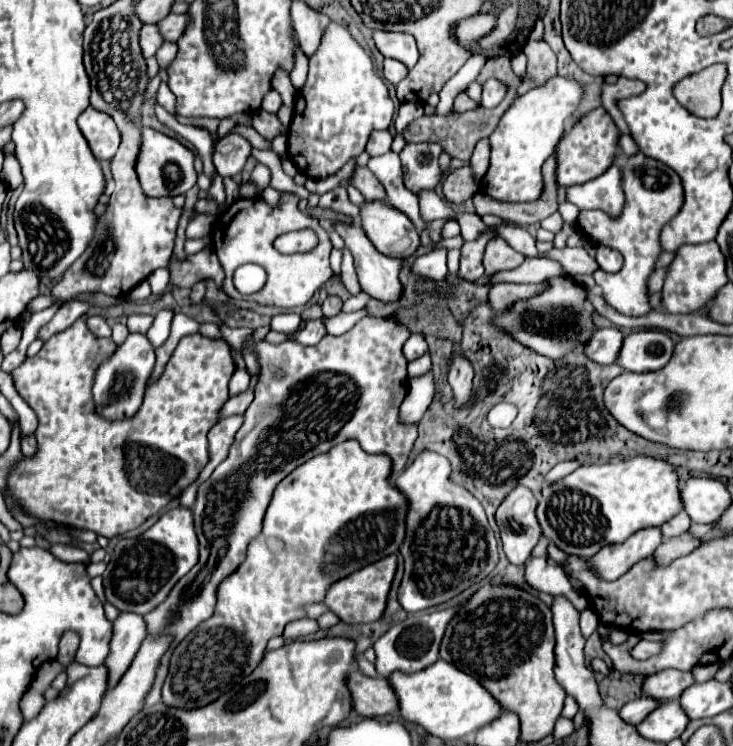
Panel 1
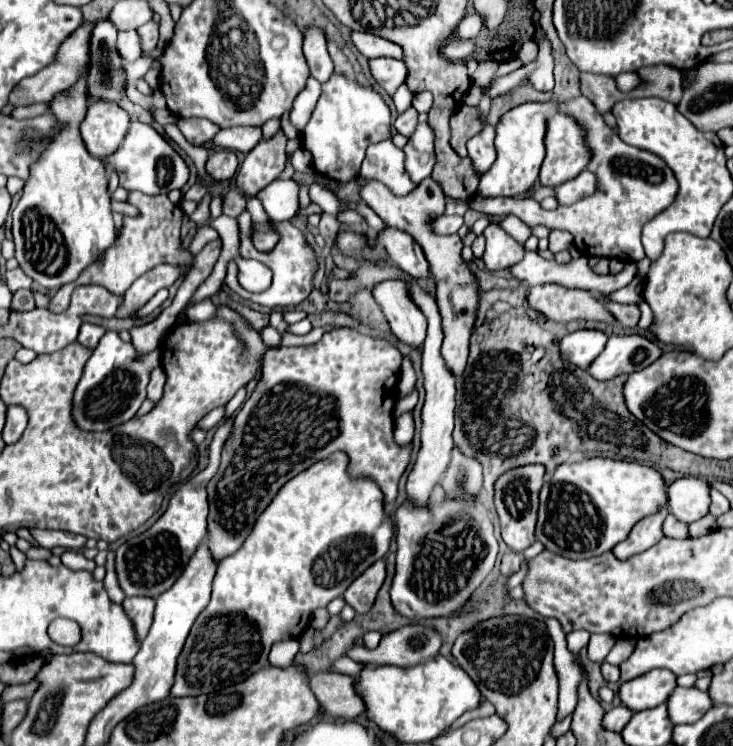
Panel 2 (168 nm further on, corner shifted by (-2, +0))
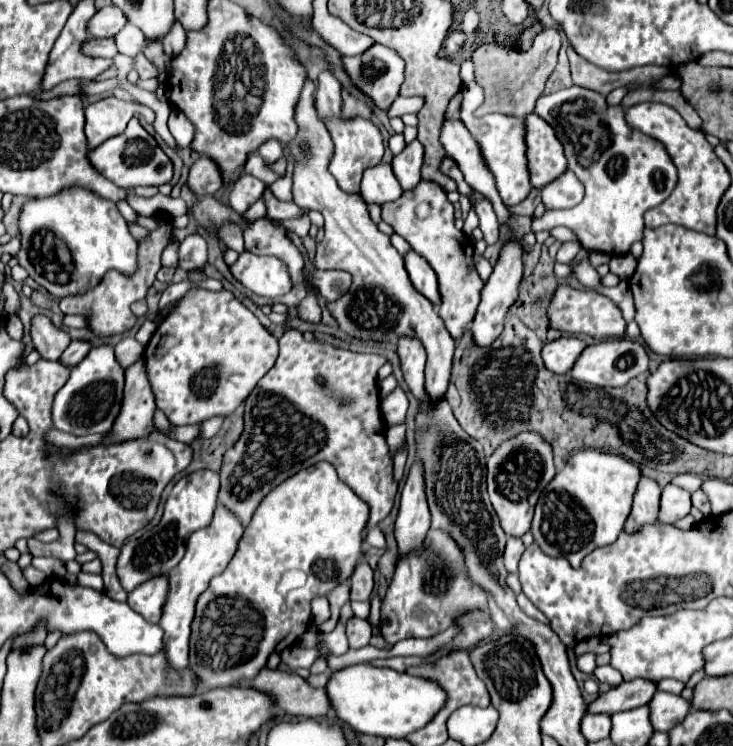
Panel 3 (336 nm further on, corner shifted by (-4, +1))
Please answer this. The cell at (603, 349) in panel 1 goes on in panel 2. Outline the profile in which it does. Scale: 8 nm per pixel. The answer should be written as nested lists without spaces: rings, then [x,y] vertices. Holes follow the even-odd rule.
[[[578,330],[560,340],[560,356],[562,360],[588,368],[588,364],[604,350],[608,336],[598,330]]]

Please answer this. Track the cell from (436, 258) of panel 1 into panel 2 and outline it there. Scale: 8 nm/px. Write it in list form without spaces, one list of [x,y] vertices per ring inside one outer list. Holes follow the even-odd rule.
[[[440,216],[434,220],[434,228],[436,228],[436,234],[456,234],[458,228],[464,224],[462,216]]]

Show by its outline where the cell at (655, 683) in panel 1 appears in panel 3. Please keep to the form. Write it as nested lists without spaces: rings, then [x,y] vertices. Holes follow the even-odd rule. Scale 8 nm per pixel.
[[[634,679],[624,681],[618,687],[612,687],[608,693],[602,693],[592,705],[588,705],[590,713],[620,713],[628,709],[636,709],[648,705],[658,691],[658,683],[650,679]]]

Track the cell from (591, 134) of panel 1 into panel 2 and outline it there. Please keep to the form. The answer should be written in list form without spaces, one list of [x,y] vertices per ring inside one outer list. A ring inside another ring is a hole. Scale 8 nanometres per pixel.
[[[564,114],[550,116],[546,122],[546,156],[540,168],[542,186],[558,186],[582,172],[590,160],[584,130]]]

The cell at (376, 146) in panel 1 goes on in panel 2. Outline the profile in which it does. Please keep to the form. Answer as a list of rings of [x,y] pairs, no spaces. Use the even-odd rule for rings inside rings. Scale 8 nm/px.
[[[392,140],[372,144],[366,150],[360,178],[364,178],[366,182],[378,180],[388,186],[396,196],[406,196],[416,186],[404,170],[404,152],[398,150]]]

